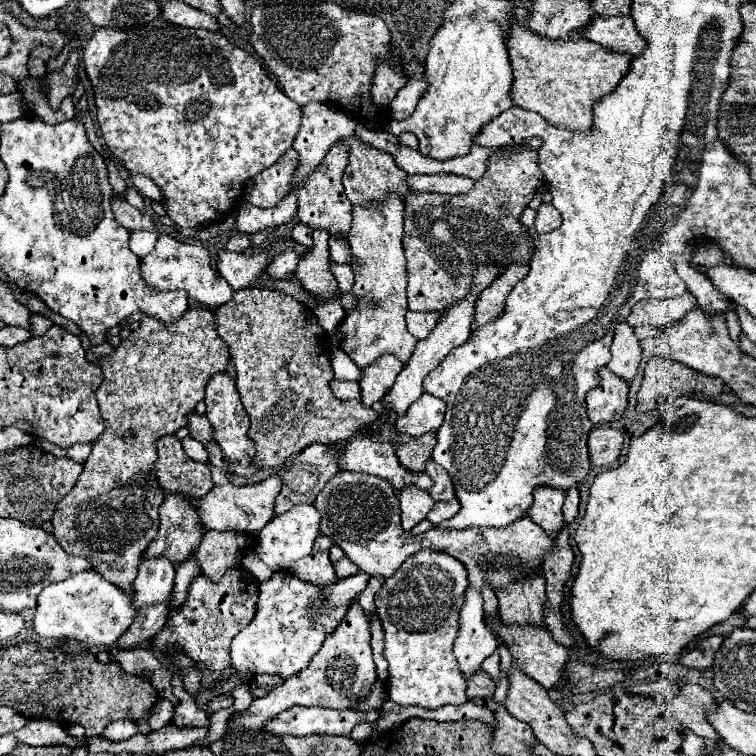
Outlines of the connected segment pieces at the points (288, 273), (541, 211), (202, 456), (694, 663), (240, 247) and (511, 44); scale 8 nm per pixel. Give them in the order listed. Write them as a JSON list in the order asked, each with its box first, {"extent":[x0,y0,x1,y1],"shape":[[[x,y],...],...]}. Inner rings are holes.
[{"extent":[266,249,298,279],"shape":[[[286,249],[280,257],[276,257],[276,259],[272,261],[272,267],[268,267],[266,273],[272,275],[274,279],[288,279],[288,277],[292,277],[298,261],[298,254],[292,251],[292,249],[290,249],[290,251]]]},{"extent":[534,203,562,233],"shape":[[[542,203],[538,207],[538,215],[536,215],[536,223],[534,223],[534,229],[538,233],[548,233],[548,229],[556,229],[560,223],[562,223],[562,217],[554,205]]]},{"extent":[182,435,208,463],"shape":[[[190,435],[182,439],[182,447],[184,451],[188,453],[188,457],[192,457],[194,461],[200,461],[200,463],[208,463],[208,453],[204,449],[204,445],[200,445],[200,441],[192,439]]]},{"extent":[680,635,722,671],"shape":[[[722,635],[708,637],[700,643],[698,649],[694,649],[686,657],[682,657],[680,663],[690,667],[690,669],[698,669],[698,671],[710,669],[712,663],[714,663],[714,653],[720,649],[720,645],[722,645]]]},{"extent":[226,233,252,253],"shape":[[[232,233],[226,241],[226,249],[228,251],[238,251],[238,253],[244,253],[246,249],[250,249],[252,243],[250,243],[250,237],[246,233]]]},{"extent":[506,21,632,131],"shape":[[[516,21],[510,27],[506,45],[514,71],[514,83],[510,89],[512,101],[526,111],[536,111],[556,127],[574,131],[592,129],[594,103],[616,89],[618,81],[628,73],[632,61],[628,53],[606,51],[588,39],[548,41]]]}]

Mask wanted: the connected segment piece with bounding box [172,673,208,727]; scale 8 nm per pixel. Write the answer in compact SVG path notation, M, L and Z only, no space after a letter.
M172 673L172 693L180 701L174 707L174 717L172 717L172 723L176 727L204 727L204 725L208 725L206 713L186 693L186 689L184 689L182 679L180 679L178 673Z

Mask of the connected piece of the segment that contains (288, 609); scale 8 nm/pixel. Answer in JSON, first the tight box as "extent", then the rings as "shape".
{"extent":[230,571,368,679],"shape":[[[276,571],[268,581],[258,585],[256,615],[230,645],[230,659],[236,673],[250,671],[254,675],[288,679],[304,669],[324,639],[336,629],[338,619],[344,617],[348,605],[362,593],[366,581],[368,575],[360,571],[348,579],[340,579],[334,585],[316,587],[300,581],[292,573]]]}

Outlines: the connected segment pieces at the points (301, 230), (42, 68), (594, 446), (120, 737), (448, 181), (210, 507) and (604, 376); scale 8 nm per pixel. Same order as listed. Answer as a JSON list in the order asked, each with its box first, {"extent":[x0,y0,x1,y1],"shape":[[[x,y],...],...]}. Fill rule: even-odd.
[{"extent":[292,223,312,251],"shape":[[[298,223],[294,227],[294,231],[292,231],[292,239],[300,241],[300,245],[308,245],[308,251],[312,251],[312,237],[310,237],[310,233],[312,233],[312,229],[308,225]]]},{"extent":[28,55,46,78],"shape":[[[30,55],[28,62],[28,71],[30,76],[44,78],[46,76],[46,63],[41,59]]]},{"extent":[588,425,624,467],"shape":[[[608,425],[594,427],[588,435],[588,455],[594,465],[608,467],[616,463],[620,451],[622,451],[624,435],[618,429],[612,429]]]},{"extent":[100,721,138,741],"shape":[[[114,721],[100,733],[100,737],[104,737],[106,741],[124,741],[136,733],[138,733],[138,727],[132,721]]]},{"extent":[408,173,474,193],"shape":[[[436,173],[436,175],[408,175],[408,187],[416,191],[432,191],[432,193],[466,193],[474,187],[470,177],[450,175],[450,173]]]},{"extent":[198,465,280,533],"shape":[[[210,465],[212,471],[212,493],[200,499],[198,505],[198,515],[200,523],[204,529],[234,529],[234,531],[246,531],[246,533],[258,533],[272,517],[274,517],[274,501],[280,493],[280,477],[272,475],[256,485],[246,485],[246,487],[236,487],[232,485],[224,471],[216,465]]]},{"extent":[586,367,630,425],"shape":[[[608,367],[598,369],[600,385],[590,389],[586,395],[588,417],[594,425],[598,423],[612,423],[618,421],[628,405],[628,389],[630,385],[616,377]]]}]

